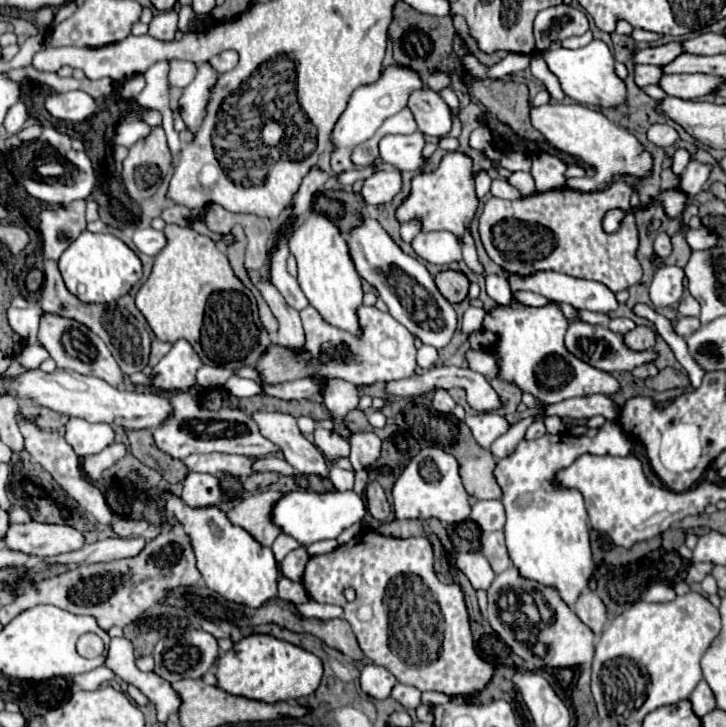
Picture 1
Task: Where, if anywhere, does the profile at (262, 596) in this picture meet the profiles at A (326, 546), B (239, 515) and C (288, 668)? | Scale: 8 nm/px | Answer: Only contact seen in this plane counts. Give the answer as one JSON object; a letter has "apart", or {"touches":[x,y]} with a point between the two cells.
{"A":"apart","B":{"touches":[245,531]},"C":"apart"}

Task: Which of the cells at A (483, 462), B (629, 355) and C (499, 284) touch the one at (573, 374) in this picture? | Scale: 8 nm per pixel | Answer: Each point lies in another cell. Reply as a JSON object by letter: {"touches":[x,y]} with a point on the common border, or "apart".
{"A":"apart","B":{"touches":[579,357]},"C":{"touches":[505,304]}}

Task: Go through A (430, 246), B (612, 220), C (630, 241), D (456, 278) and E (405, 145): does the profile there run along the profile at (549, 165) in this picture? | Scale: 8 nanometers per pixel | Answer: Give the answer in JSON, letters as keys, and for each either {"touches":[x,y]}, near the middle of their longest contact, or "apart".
{"A":"apart","B":"apart","C":{"touches":[550,189]},"D":"apart","E":"apart"}

